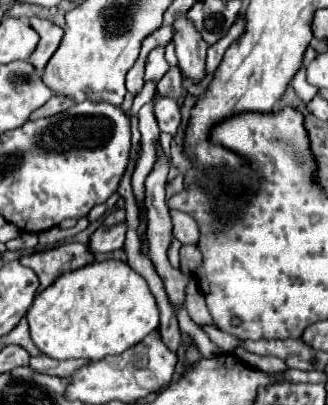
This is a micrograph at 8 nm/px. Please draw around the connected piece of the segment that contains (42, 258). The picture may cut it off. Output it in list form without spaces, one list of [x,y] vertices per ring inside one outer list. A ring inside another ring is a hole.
[[[62,244],[58,248],[46,250],[46,252],[22,256],[20,264],[28,266],[36,272],[36,276],[40,280],[40,288],[36,290],[36,294],[40,294],[58,276],[72,270],[72,260],[74,260],[74,270],[76,270],[76,268],[82,268],[82,266],[94,262],[94,254],[84,244]]]

